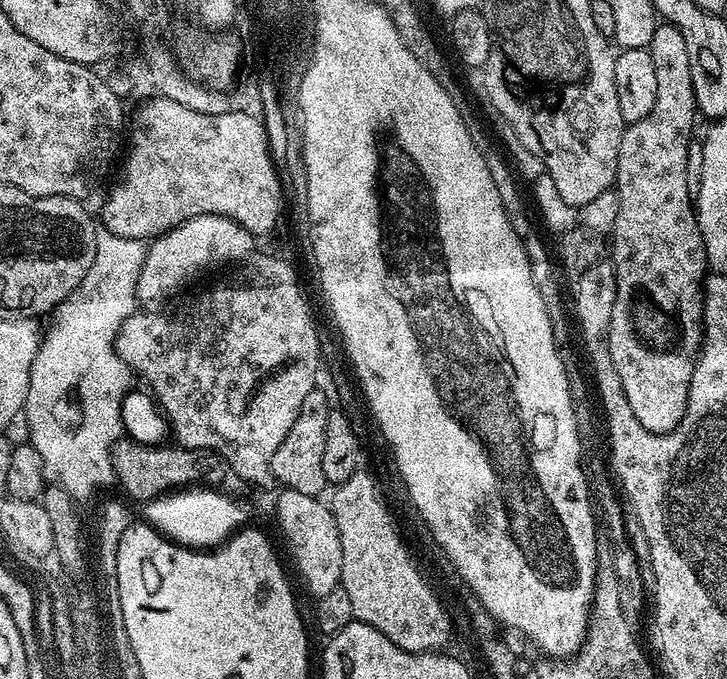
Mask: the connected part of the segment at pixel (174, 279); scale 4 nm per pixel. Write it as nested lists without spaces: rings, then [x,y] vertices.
[[[199,216],[190,218],[168,232],[163,232],[147,245],[144,265],[140,268],[136,294],[141,301],[164,300],[171,292],[188,284],[199,272],[211,264],[224,264],[227,260],[243,261],[249,255],[254,237],[251,232],[229,216]]]

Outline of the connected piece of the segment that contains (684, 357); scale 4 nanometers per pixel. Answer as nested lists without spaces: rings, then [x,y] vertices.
[[[660,22],[654,30],[654,38],[650,38],[647,50],[654,58],[658,98],[654,102],[654,110],[650,110],[646,118],[625,127],[622,146],[618,150],[614,191],[620,205],[616,225],[610,233],[610,263],[616,271],[616,297],[608,323],[606,343],[634,418],[646,430],[662,433],[677,428],[688,408],[692,365],[702,343],[702,285],[710,265],[708,251],[704,248],[704,239],[700,233],[700,223],[696,221],[694,197],[686,190],[686,154],[688,145],[694,140],[692,127],[698,117],[686,38],[682,38],[674,25]]]

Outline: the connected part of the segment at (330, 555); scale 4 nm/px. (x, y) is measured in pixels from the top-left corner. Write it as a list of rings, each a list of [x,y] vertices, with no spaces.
[[[284,488],[281,496],[276,500],[276,520],[280,523],[280,532],[288,543],[288,552],[308,587],[312,598],[319,598],[330,594],[330,590],[341,587],[340,575],[342,574],[342,538],[338,534],[338,522],[334,518],[331,507],[323,504],[323,499],[311,496],[310,494],[298,494],[298,490]]]

